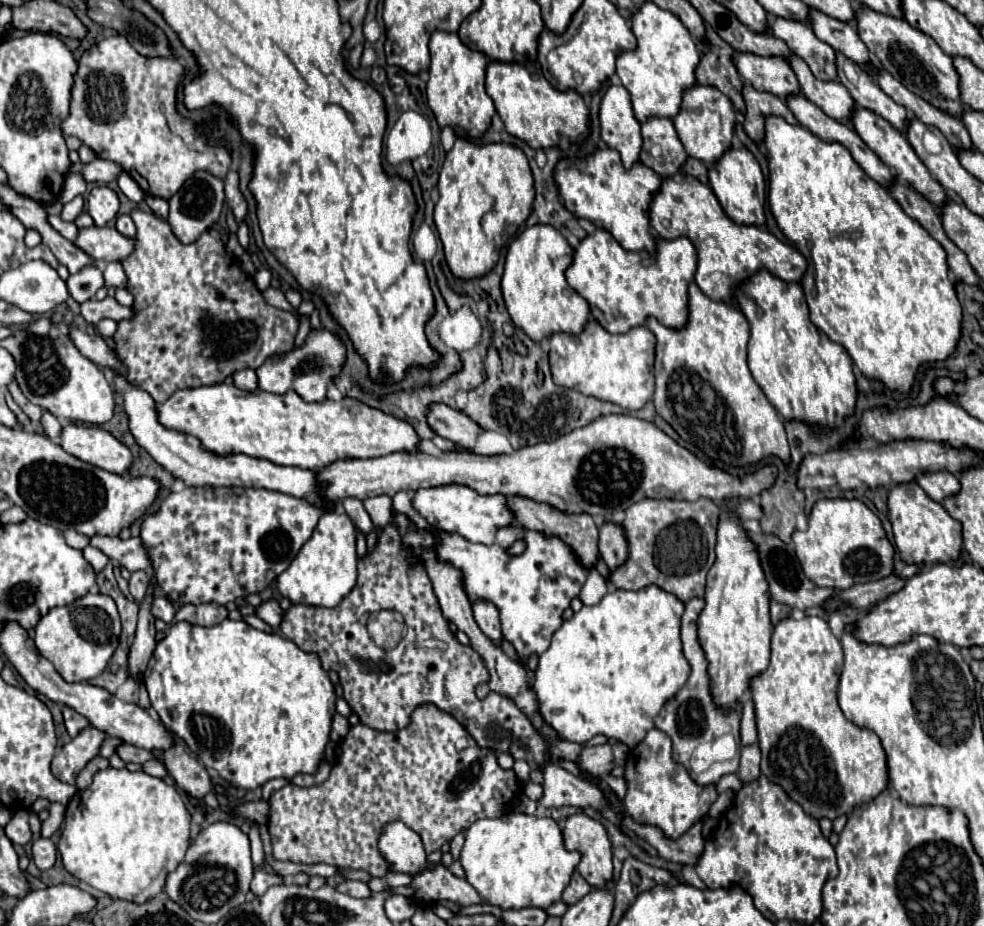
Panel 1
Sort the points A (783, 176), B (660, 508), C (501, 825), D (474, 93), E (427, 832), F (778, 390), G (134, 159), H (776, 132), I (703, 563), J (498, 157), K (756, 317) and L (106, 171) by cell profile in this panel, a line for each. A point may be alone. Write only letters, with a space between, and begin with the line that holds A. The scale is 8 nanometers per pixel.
A H
B I
C
D
E
F K
G
J
L

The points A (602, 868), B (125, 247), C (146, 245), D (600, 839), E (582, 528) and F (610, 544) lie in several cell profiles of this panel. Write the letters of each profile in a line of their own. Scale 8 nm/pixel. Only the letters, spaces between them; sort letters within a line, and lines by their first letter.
A D
B
C
E
F

